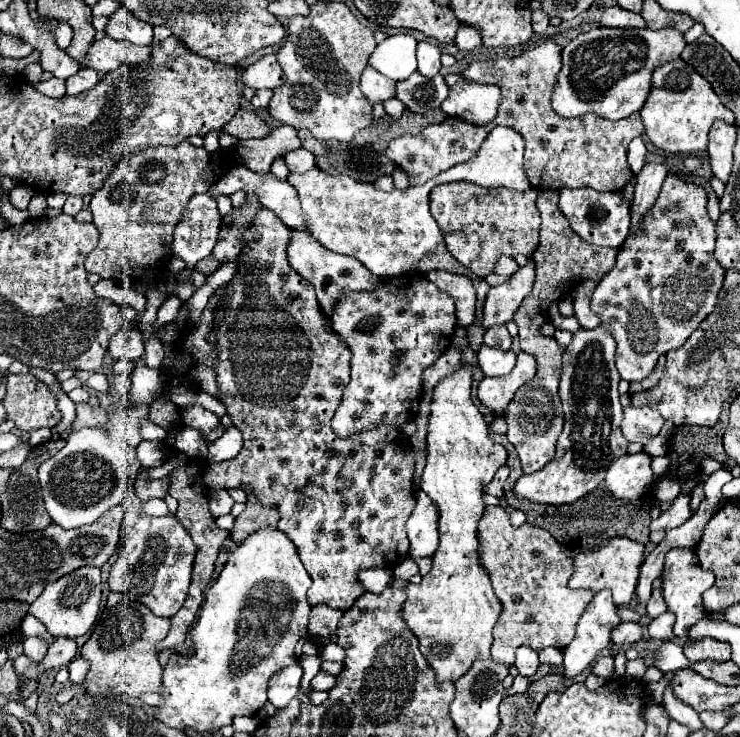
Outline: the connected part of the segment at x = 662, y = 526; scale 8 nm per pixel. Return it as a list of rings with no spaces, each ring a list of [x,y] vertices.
[[[680,490],[678,498],[672,502],[672,506],[666,512],[662,512],[656,520],[652,520],[650,530],[670,530],[670,528],[682,526],[694,514],[690,500],[692,500],[692,492]]]

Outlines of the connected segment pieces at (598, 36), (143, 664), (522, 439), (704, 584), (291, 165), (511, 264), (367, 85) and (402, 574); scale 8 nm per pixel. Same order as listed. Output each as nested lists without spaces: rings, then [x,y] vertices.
[[[592,28],[580,36],[576,36],[562,52],[562,70],[558,74],[558,84],[554,88],[552,108],[558,110],[560,116],[574,118],[584,112],[594,112],[608,120],[620,120],[626,118],[642,108],[646,102],[646,96],[650,92],[650,78],[652,72],[662,66],[664,62],[670,62],[678,58],[684,50],[686,42],[682,34],[674,28],[662,28],[662,30],[650,30],[650,28]]]
[[[120,598],[120,602],[110,602],[102,610],[90,638],[80,648],[80,656],[90,662],[88,676],[84,684],[68,686],[56,694],[58,704],[72,700],[76,692],[84,692],[92,698],[102,698],[102,694],[128,694],[142,696],[146,692],[162,692],[162,666],[158,664],[156,644],[166,638],[170,630],[170,618],[160,618],[150,612],[142,602]]]
[[[540,190],[536,200],[538,212],[542,216],[540,226],[540,246],[532,254],[534,266],[536,266],[536,280],[532,292],[524,298],[522,306],[514,314],[514,322],[518,324],[520,348],[536,358],[538,370],[536,376],[518,388],[514,400],[504,410],[506,422],[508,422],[508,440],[514,444],[524,474],[532,474],[540,468],[544,468],[556,452],[556,440],[564,426],[564,412],[562,402],[558,396],[558,382],[562,374],[562,352],[564,348],[552,340],[546,338],[540,328],[544,322],[548,322],[548,306],[554,300],[560,300],[568,296],[568,292],[574,288],[574,284],[580,284],[586,278],[598,278],[598,274],[608,272],[616,262],[616,248],[598,248],[574,234],[570,230],[570,224],[566,216],[558,210],[558,190]]]
[[[674,548],[666,554],[662,592],[664,592],[664,600],[668,604],[668,610],[672,610],[678,618],[678,622],[674,626],[676,636],[680,636],[680,638],[686,636],[686,630],[706,616],[706,610],[702,606],[702,592],[706,592],[712,584],[714,584],[714,574],[708,570],[702,570],[698,556],[694,554],[694,548]]]
[[[298,148],[298,150],[290,152],[290,154],[286,154],[284,158],[286,158],[286,164],[288,164],[288,170],[296,172],[296,174],[302,174],[306,170],[316,168],[314,156],[308,150],[304,150],[304,148]]]
[[[500,256],[498,262],[496,262],[494,272],[496,272],[496,274],[502,274],[502,276],[510,276],[510,272],[514,272],[516,266],[518,266],[518,264],[514,262],[514,258],[510,258],[510,256]]]
[[[372,66],[364,68],[362,80],[360,80],[360,88],[362,88],[362,92],[364,92],[364,96],[368,98],[370,104],[378,104],[378,102],[390,100],[396,94],[396,82],[386,78],[386,76],[382,76]]]
[[[408,558],[408,560],[400,562],[400,564],[394,568],[394,574],[396,574],[398,578],[402,578],[402,580],[410,580],[412,576],[418,574],[418,564]]]

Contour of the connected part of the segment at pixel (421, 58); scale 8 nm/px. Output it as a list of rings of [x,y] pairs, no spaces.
[[[418,42],[418,72],[426,78],[440,72],[440,48],[430,42]]]

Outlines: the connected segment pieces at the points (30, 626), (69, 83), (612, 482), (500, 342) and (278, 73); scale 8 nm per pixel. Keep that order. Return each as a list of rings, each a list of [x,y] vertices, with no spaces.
[[[26,614],[24,622],[22,622],[22,634],[24,636],[38,636],[42,638],[46,644],[54,642],[54,636],[42,626],[42,622],[38,622],[38,618],[34,618],[32,614]]]
[[[80,68],[74,76],[70,76],[66,80],[66,94],[68,96],[76,96],[80,92],[86,92],[90,88],[94,88],[98,84],[98,72],[90,70],[90,68]]]
[[[646,452],[624,454],[614,460],[614,464],[606,472],[608,490],[622,500],[638,500],[650,482],[654,480],[654,472],[650,468],[652,456]]]
[[[492,326],[486,330],[484,334],[484,344],[486,346],[496,346],[496,348],[502,348],[502,350],[510,350],[510,344],[512,344],[512,336],[508,334],[506,326]]]
[[[276,52],[272,54],[266,54],[262,56],[258,62],[250,64],[244,72],[242,72],[242,82],[246,86],[252,86],[254,90],[260,90],[260,88],[278,88],[286,82],[286,76],[282,72],[282,66],[278,64],[278,58],[276,58]]]

